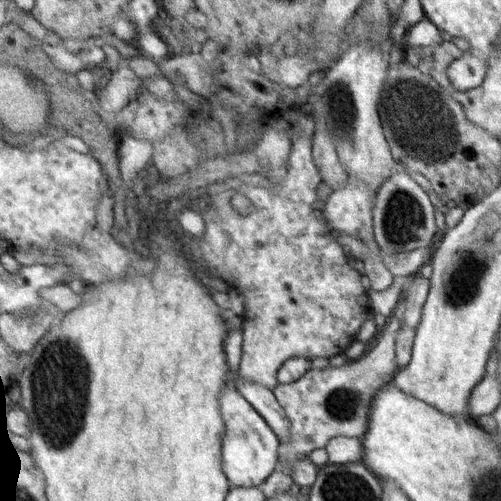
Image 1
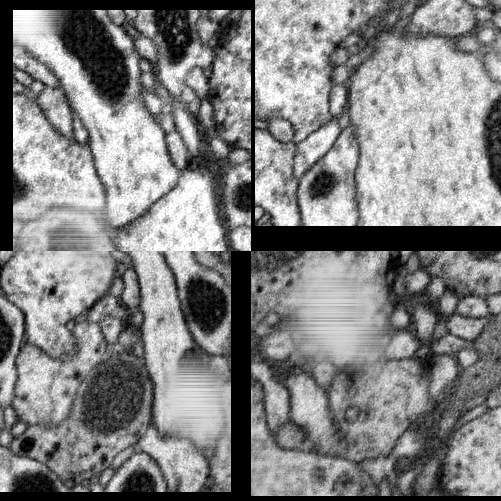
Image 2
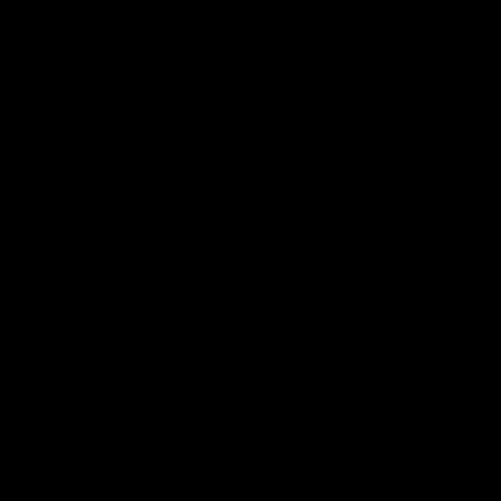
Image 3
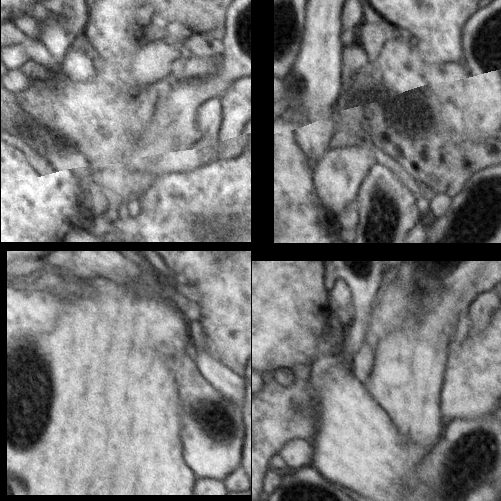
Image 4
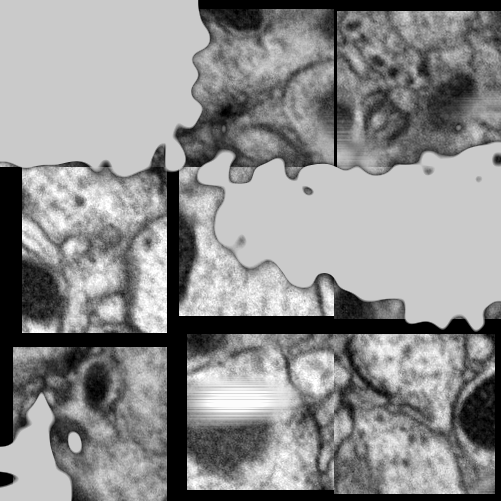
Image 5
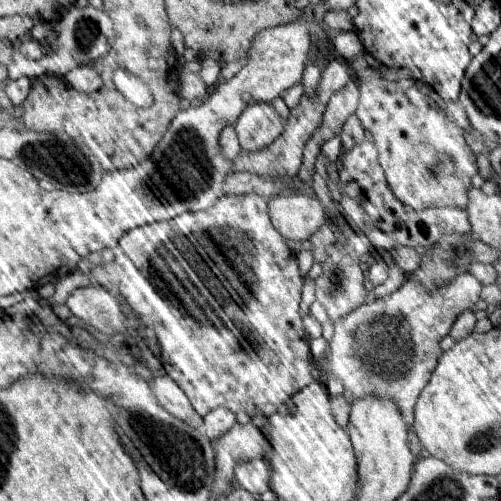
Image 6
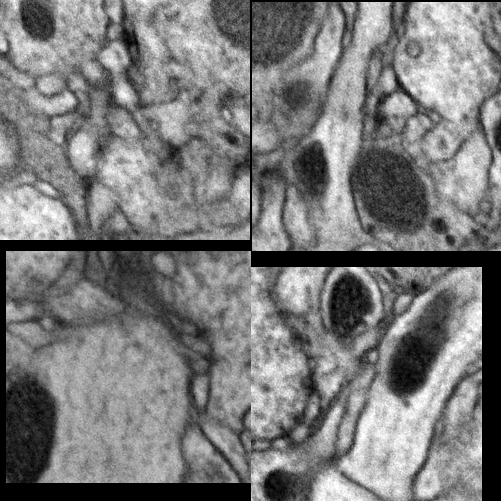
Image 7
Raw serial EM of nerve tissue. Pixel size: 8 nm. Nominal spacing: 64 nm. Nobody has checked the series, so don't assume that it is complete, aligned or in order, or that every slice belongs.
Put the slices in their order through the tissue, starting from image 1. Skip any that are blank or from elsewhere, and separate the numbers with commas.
1, 7, 2, 4, 5, 6

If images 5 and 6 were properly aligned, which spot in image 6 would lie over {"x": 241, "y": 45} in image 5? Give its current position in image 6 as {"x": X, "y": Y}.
{"x": 72, "y": 203}

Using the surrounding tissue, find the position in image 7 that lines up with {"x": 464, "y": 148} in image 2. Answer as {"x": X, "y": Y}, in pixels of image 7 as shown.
{"x": 72, "y": 437}

